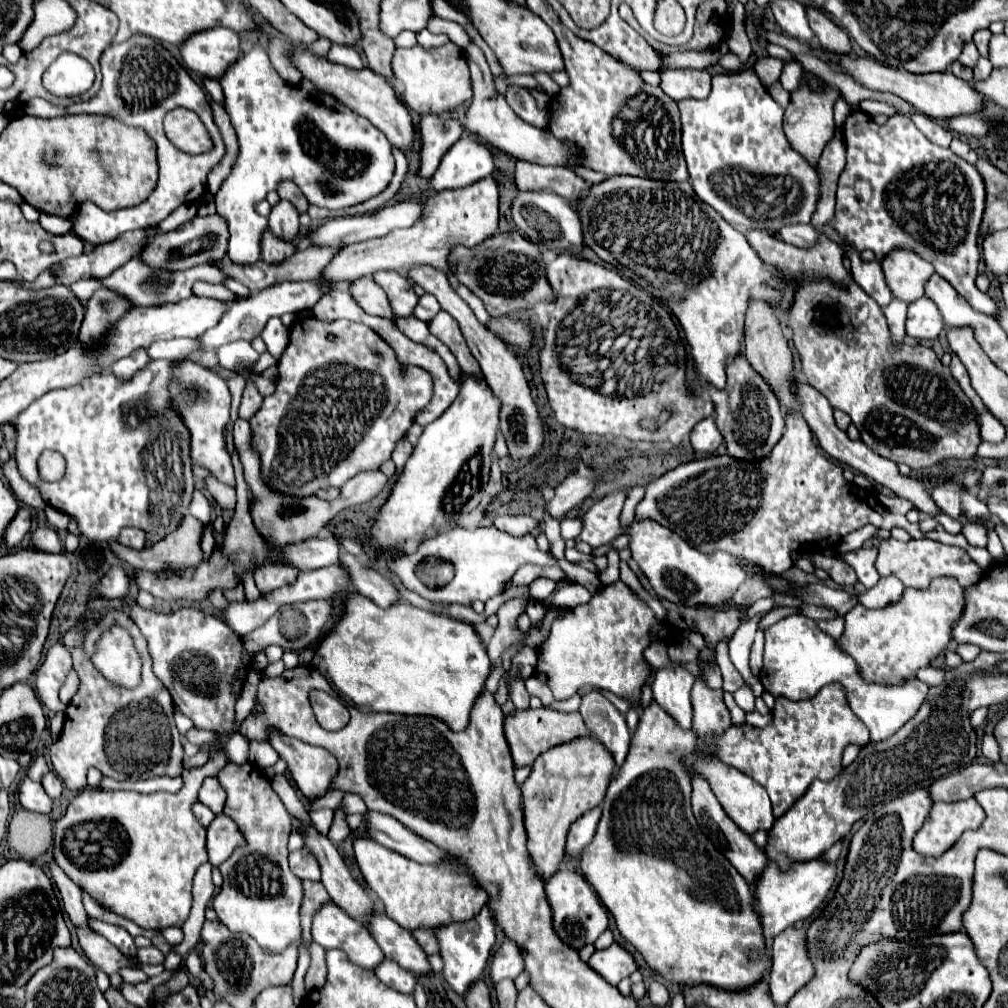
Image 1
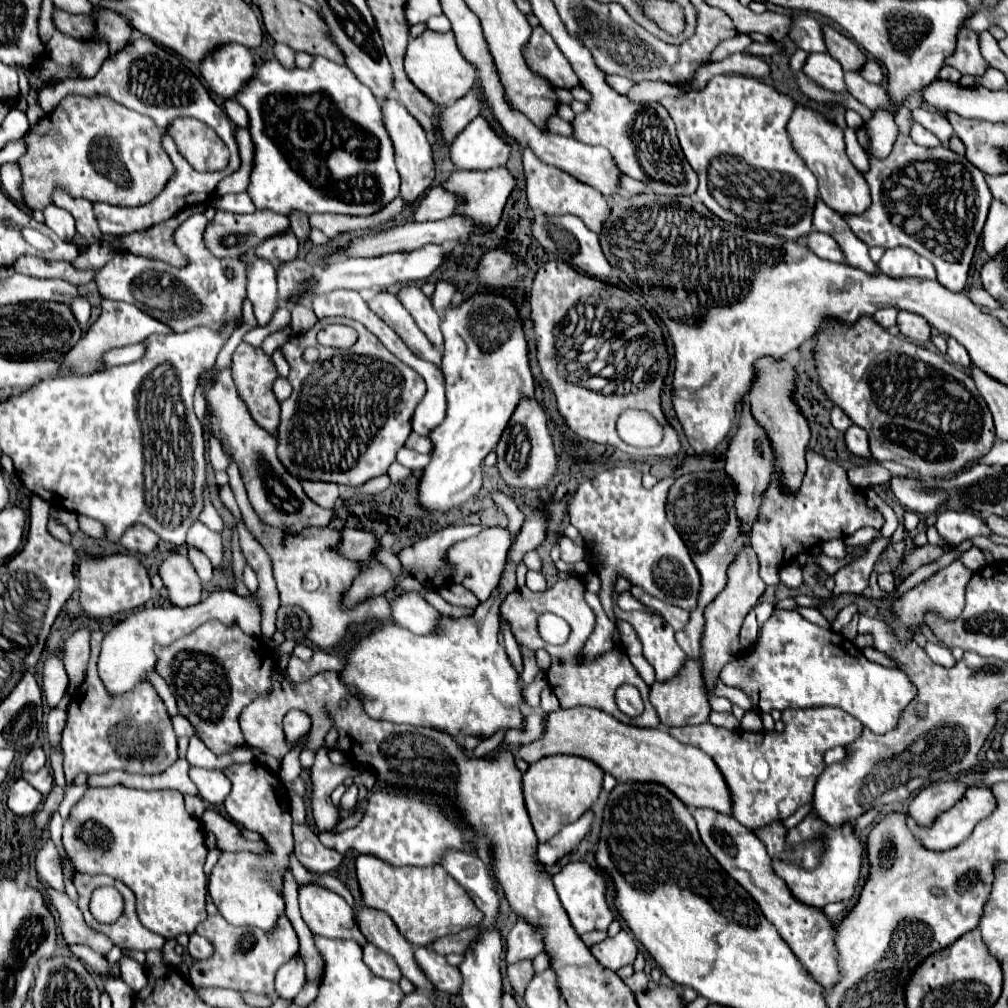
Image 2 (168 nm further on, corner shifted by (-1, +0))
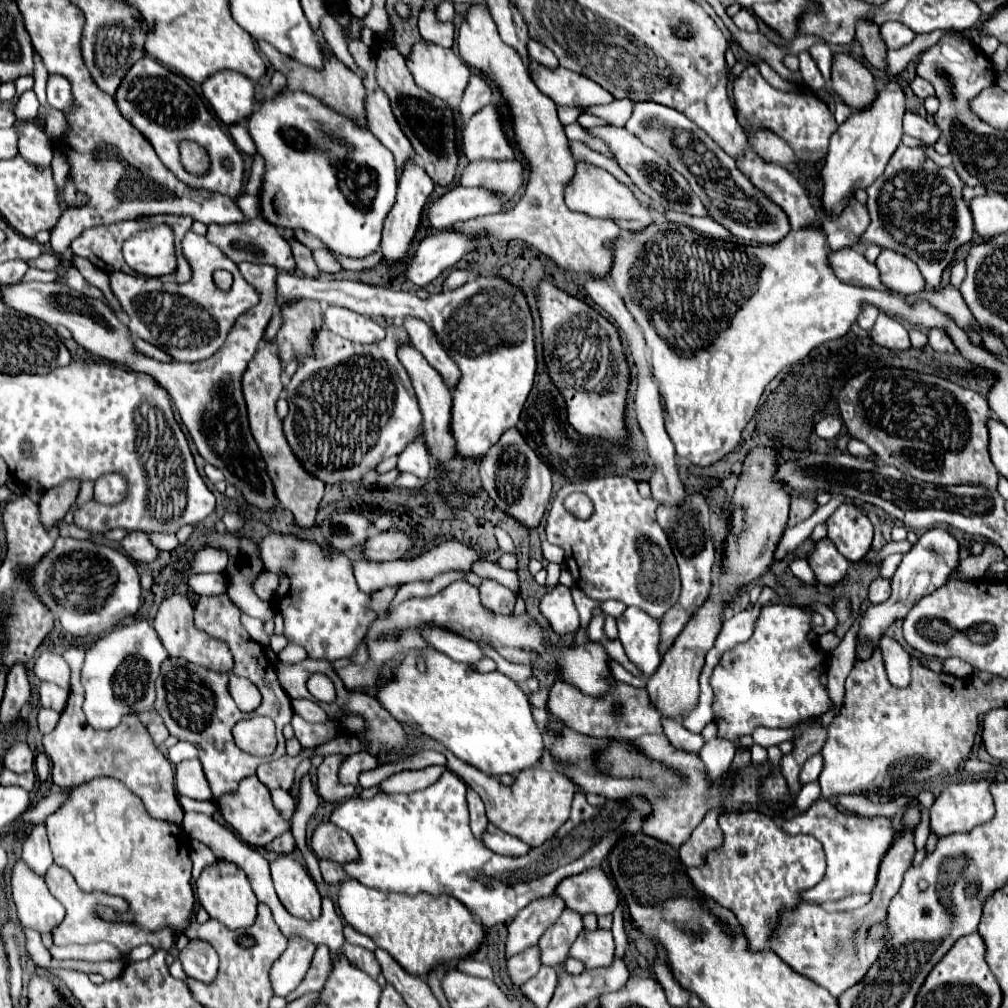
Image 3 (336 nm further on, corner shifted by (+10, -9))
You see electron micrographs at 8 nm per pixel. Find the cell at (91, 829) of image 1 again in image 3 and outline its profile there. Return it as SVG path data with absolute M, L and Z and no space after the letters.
M97 777L71 791L71 797L47 817L49 843L53 859L65 867L83 891L103 891L123 897L129 903L129 921L147 931L171 929L175 935L185 933L193 921L193 887L191 887L191 857L187 847L187 833L169 821L149 817L143 801L131 793L121 781L111 777Z

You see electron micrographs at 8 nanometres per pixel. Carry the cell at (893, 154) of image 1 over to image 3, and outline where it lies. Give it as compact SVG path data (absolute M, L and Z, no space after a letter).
M899 145L885 173L867 187L867 195L871 223L859 241L909 257L925 277L927 289L939 289L941 275L953 263L957 249L969 243L975 233L969 203L963 199L963 181L955 169L939 167L935 161L927 159L923 151Z

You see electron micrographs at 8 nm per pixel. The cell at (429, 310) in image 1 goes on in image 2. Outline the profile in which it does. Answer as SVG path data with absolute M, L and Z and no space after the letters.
M446 280L438 282L438 284L436 284L436 292L434 292L434 296L432 296L434 308L436 308L438 312L442 312L442 310L450 304L450 300L452 300L452 296L454 296L456 290L458 290L456 282L446 282Z

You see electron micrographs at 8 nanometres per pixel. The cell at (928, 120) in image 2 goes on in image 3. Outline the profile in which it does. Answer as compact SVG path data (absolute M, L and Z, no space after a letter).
M907 113L905 115L903 131L905 131L905 135L921 139L923 143L929 143L929 145L933 145L939 139L939 135L941 135L937 125L933 125L931 121L927 121L927 119L923 119L923 117L915 115L915 113Z

